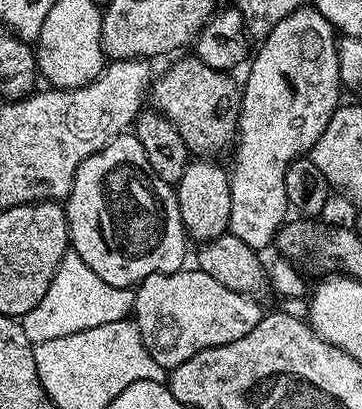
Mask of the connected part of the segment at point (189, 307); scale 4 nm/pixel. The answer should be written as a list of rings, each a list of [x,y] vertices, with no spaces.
[[[181,269],[174,273],[154,273],[146,277],[135,288],[132,301],[132,315],[140,331],[142,341],[148,347],[150,357],[159,367],[171,369],[182,365],[182,361],[190,361],[194,353],[202,353],[207,347],[226,345],[230,341],[238,341],[238,337],[246,337],[254,325],[258,325],[262,308],[255,303],[251,294],[235,292],[199,269]]]

